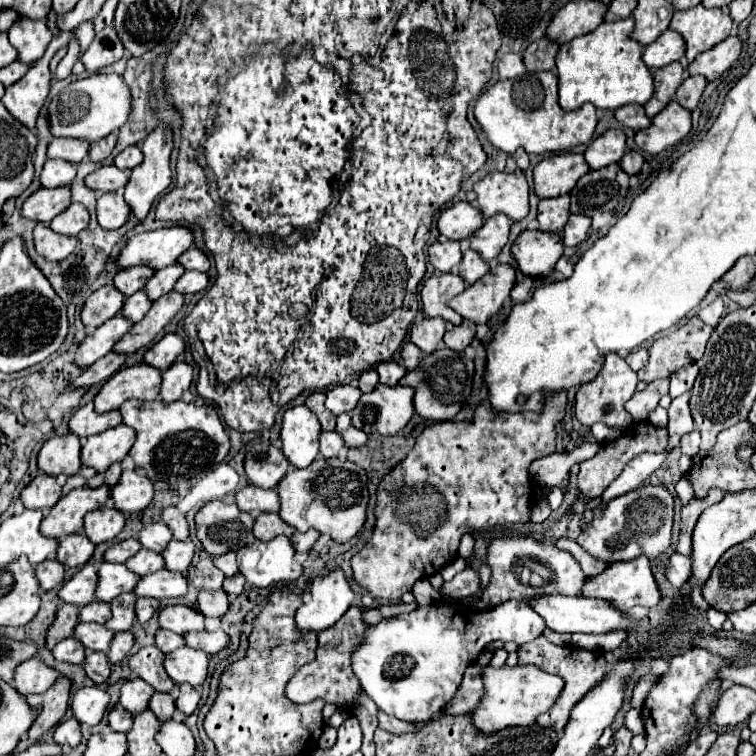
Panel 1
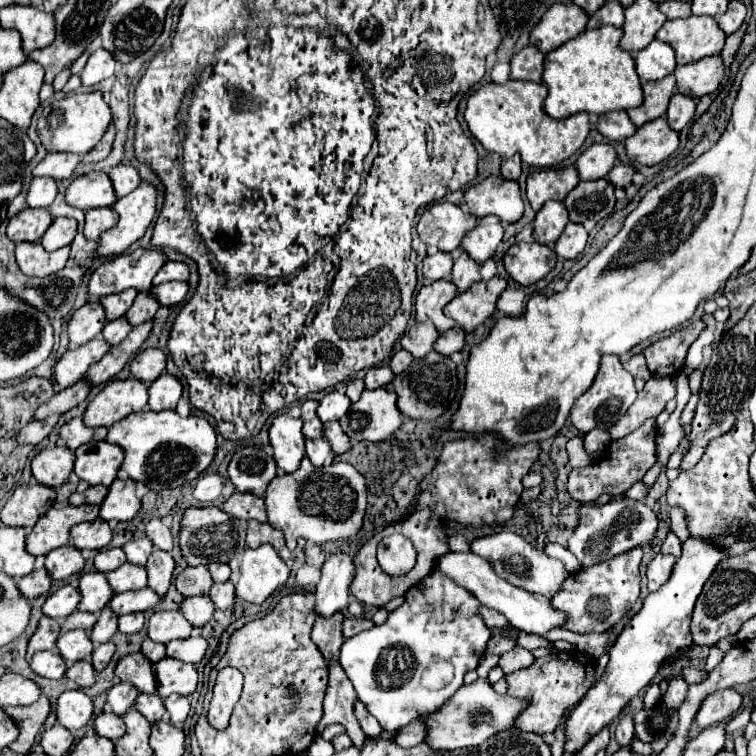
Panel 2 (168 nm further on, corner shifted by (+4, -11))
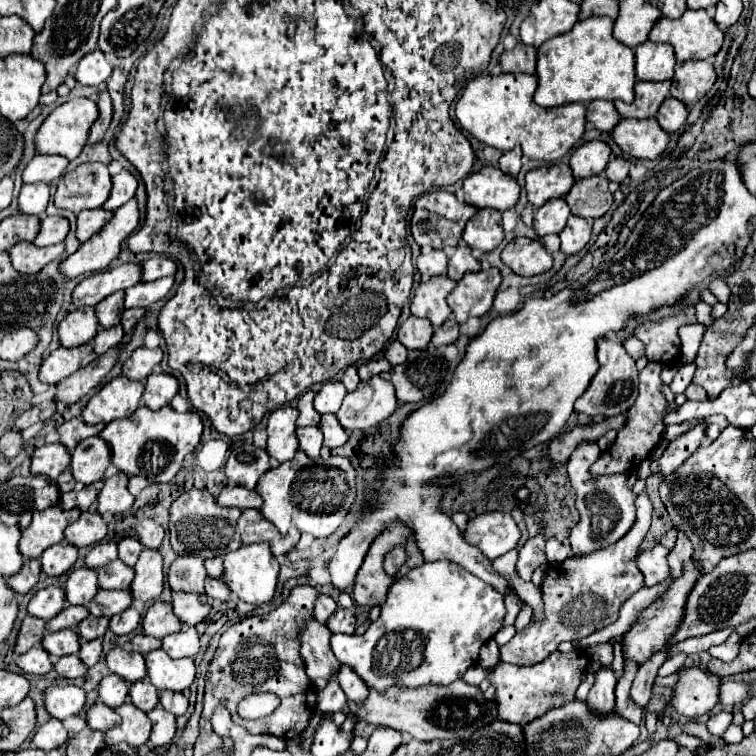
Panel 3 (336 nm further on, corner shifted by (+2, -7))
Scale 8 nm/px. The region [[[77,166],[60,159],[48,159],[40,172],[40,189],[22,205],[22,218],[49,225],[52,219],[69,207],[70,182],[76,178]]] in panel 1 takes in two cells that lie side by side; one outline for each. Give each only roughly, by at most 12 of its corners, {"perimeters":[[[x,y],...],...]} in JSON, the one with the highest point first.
{"perimeters":[[[48,159],[40,172],[45,189],[70,186],[77,166]],[[69,186],[32,193],[22,218],[49,225],[69,207]]]}

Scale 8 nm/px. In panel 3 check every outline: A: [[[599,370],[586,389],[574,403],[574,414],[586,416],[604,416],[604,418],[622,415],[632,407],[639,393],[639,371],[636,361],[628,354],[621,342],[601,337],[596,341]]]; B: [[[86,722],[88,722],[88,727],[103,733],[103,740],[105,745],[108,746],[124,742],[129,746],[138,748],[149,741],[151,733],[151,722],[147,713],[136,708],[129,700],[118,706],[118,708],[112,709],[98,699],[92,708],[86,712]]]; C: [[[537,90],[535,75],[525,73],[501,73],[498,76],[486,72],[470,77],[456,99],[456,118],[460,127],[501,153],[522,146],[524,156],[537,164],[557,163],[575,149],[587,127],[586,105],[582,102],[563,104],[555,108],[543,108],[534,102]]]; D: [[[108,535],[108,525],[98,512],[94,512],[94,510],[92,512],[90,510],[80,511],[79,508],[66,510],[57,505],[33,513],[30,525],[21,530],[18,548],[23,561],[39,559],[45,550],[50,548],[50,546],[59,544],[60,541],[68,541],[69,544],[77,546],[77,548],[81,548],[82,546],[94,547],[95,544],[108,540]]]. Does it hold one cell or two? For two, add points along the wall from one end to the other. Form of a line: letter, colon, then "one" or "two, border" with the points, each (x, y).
A: one
B: two, border (115, 709), (114, 711), (120, 719), (119, 722), (102, 732)
C: one
D: two, border (81, 511), (77, 518), (63, 530), (64, 539)

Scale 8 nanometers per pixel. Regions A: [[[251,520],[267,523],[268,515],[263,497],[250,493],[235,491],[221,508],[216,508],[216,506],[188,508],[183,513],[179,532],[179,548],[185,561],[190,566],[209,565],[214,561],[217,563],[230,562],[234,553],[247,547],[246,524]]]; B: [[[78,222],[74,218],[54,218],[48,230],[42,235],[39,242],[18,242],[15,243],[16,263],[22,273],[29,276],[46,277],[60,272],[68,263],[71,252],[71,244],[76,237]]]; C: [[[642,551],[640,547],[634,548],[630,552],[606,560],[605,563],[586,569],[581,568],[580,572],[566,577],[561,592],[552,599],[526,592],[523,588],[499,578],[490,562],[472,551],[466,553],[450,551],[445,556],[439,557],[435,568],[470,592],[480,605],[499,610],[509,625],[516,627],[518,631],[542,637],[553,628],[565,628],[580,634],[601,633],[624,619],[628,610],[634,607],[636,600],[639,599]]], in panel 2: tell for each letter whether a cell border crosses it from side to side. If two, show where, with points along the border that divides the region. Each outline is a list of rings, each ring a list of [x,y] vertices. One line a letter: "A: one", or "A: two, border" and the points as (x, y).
A: two, border (220, 508), (233, 517), (245, 524)
B: two, border (41, 241), (41, 244), (48, 251), (68, 245)
C: two, border (551, 599), (550, 602), (555, 608), (568, 614), (568, 621), (564, 627)

